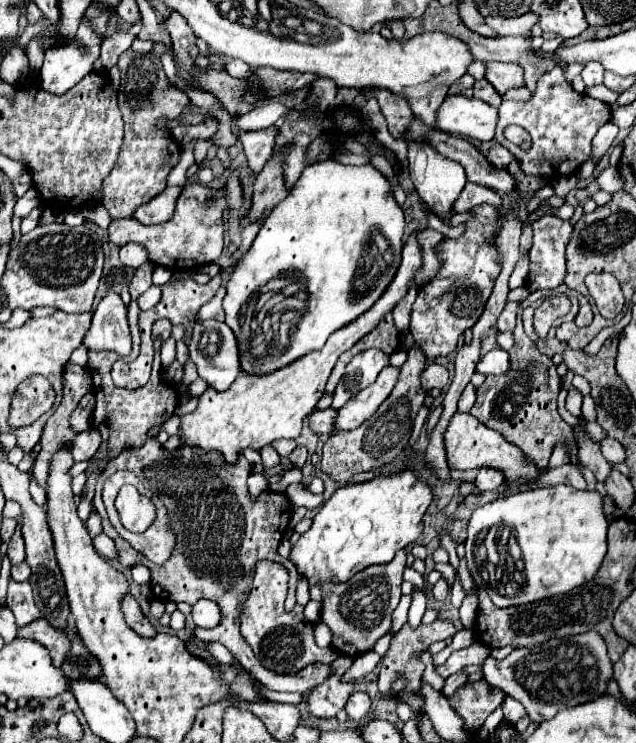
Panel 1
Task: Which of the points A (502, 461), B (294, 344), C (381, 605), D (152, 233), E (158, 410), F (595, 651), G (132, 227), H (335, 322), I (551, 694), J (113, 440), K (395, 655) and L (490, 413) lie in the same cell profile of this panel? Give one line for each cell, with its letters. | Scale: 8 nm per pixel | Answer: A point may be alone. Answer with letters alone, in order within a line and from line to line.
A
B H
C
D G
E J
F I
K
L

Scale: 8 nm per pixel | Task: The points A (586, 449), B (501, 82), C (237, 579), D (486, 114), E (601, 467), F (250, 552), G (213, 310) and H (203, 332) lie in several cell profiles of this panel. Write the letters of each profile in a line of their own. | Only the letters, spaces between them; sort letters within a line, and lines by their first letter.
A E
B
C F
D
G
H

